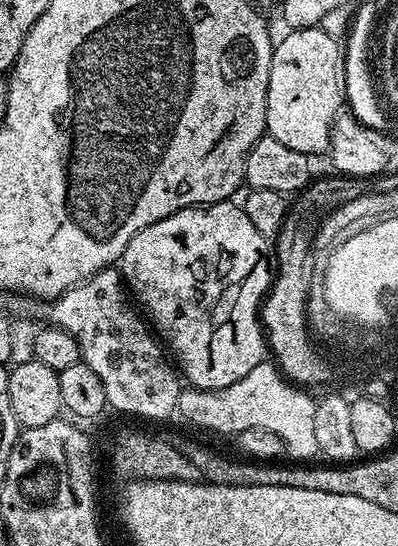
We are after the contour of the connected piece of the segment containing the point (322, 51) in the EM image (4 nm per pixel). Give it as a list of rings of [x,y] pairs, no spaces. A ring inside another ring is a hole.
[[[296,28],[293,29],[290,36],[286,36],[286,40],[275,43],[272,51],[272,63],[270,64],[271,76],[268,77],[268,121],[266,123],[267,133],[274,140],[278,140],[282,144],[286,144],[288,148],[294,148],[303,154],[319,155],[320,150],[324,150],[328,146],[328,141],[332,138],[332,121],[340,114],[340,109],[346,106],[346,77],[345,77],[345,47],[342,45],[341,39],[331,38],[322,28]]]

